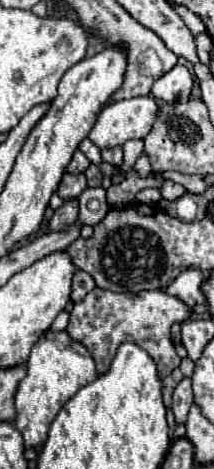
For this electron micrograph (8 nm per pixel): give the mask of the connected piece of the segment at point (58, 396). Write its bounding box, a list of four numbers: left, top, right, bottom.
[16,332,98,448]

